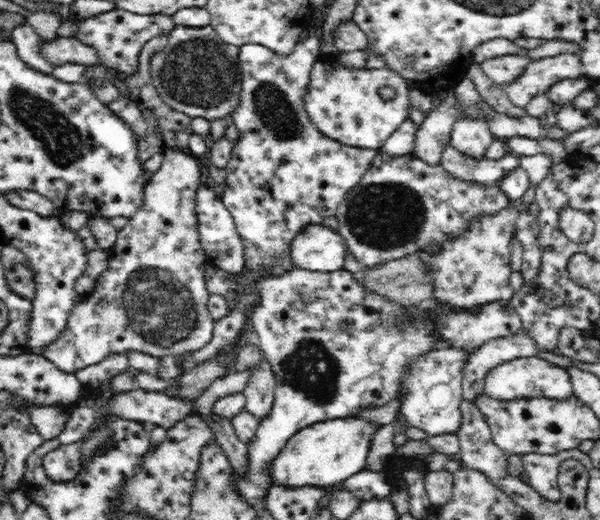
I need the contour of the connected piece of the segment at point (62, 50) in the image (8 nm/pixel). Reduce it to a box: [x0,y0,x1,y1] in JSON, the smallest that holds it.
[40,37,98,66]

